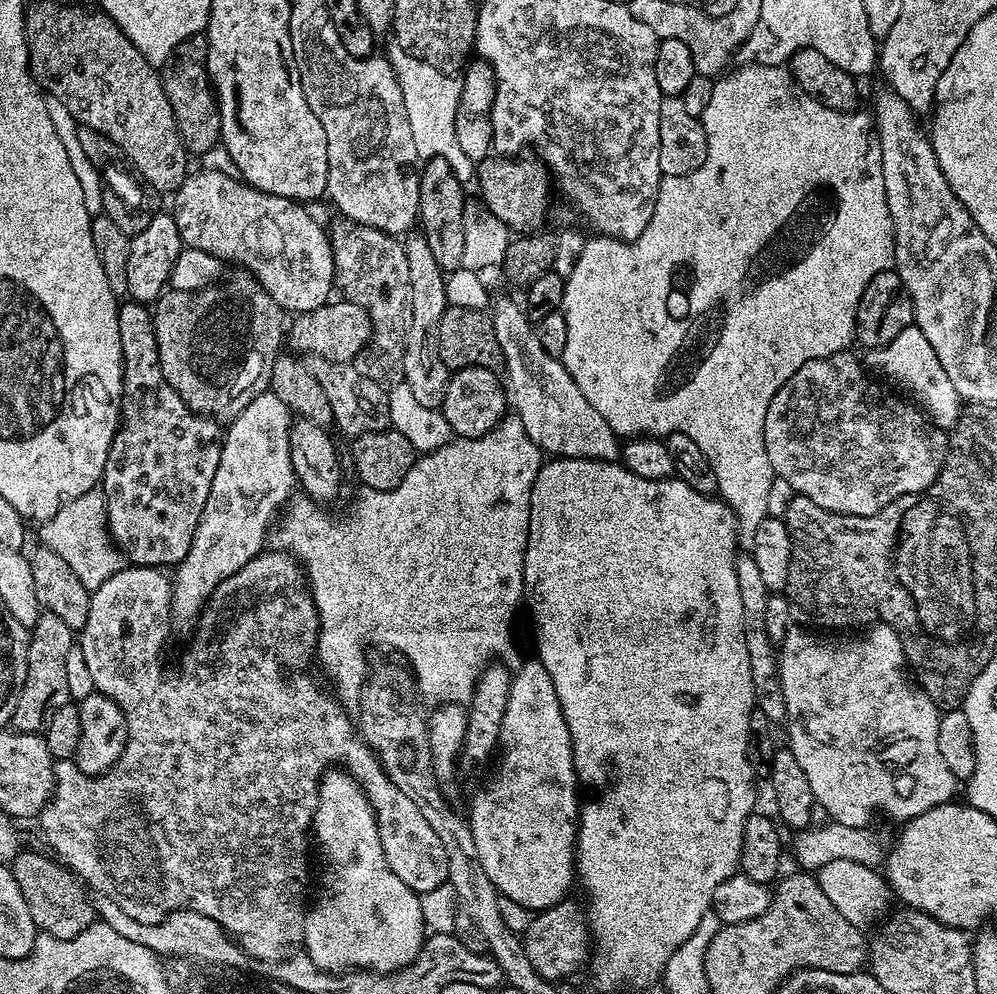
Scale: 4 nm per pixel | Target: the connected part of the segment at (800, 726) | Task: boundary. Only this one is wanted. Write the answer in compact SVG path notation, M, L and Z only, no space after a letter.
M883 622L873 623L871 627L864 630L869 630L869 632L861 631L859 634L837 635L840 636L837 640L832 637L835 635L817 634L807 627L799 627L789 627L784 639L779 641L778 644L780 684L788 712L786 727L788 726L789 741L787 743L790 745L794 758L802 766L807 781L810 782L815 803L820 808L821 806L824 807L824 812L828 815L827 819L831 823L841 824L842 826L868 828L871 825L872 815L876 811L885 812L886 815L900 820L899 822L907 822L918 814L926 814L926 810L930 810L934 806L949 803L955 797L952 795L955 794L956 788L958 788L958 781L954 778L954 774L950 774L950 769L946 767L946 761L942 759L942 754L938 750L938 722L942 712L938 705L924 693L923 688L914 679L913 673L906 667L904 647L900 635L891 626Z

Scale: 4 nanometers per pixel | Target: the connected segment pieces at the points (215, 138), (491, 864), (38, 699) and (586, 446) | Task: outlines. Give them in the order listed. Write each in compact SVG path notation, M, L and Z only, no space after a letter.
M197 34L186 38L176 49L168 63L159 69L160 81L170 98L170 110L174 110L176 125L185 148L193 157L203 157L204 153L221 143L220 107L216 94L212 91L212 79L208 76L208 38Z
M531 658L520 669L515 669L510 694L506 702L506 710L502 716L502 726L500 727L500 742L498 745L499 755L504 755L500 760L500 769L492 776L492 781L485 788L480 788L476 792L476 797L472 800L472 809L466 813L468 829L472 831L474 838L474 850L476 851L476 861L480 863L484 877L496 888L501 897L513 899L514 902L533 913L543 912L545 908L552 908L559 904L561 900L569 895L568 892L574 888L576 880L576 827L580 824L580 806L582 803L581 793L578 791L578 781L576 779L576 767L572 757L572 739L570 730L566 726L566 718L562 714L562 706L558 702L558 694L554 690L554 678L550 678L550 673L546 671L546 666L538 658Z
M41 611L28 638L28 665L22 690L18 694L18 706L10 721L18 732L43 733L50 714L70 703L70 686L66 686L66 654L74 647L74 630L58 618L58 614Z
M500 300L491 305L490 315L494 334L498 334L498 346L502 346L503 371L508 372L506 392L528 437L556 458L615 461L622 452L616 429L594 410L594 406L590 406L590 402L586 402L582 390L578 390L574 378L570 378L564 368L563 359L542 350L542 342L538 342L538 334L527 311L512 300Z

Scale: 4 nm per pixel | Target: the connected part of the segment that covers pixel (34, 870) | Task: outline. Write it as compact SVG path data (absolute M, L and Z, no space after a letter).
M22 850L12 859L10 867L14 882L18 882L18 890L22 890L22 898L26 898L26 906L30 906L30 918L34 918L37 929L43 935L69 940L94 923L97 919L96 906L76 873L59 859L48 856Z

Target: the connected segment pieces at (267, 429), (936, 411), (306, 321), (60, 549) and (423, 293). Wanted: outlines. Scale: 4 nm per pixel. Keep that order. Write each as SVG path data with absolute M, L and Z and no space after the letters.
M262 390L227 425L218 470L214 470L210 498L206 498L198 530L194 530L194 542L186 558L174 568L172 618L177 625L195 625L217 586L265 551L264 539L269 539L272 519L294 492L290 462L293 423L293 413L286 404L271 390Z
M913 326L902 330L902 334L898 334L898 338L891 340L885 348L869 351L867 355L867 367L872 370L881 368L890 379L897 380L904 388L909 388L913 392L911 395L919 401L923 411L937 428L951 430L956 427L956 419L962 411L960 395L958 390L954 390L954 382L950 382L946 370L942 370L942 362L938 362L934 346L930 346L926 334L922 334L920 328Z
M343 298L338 302L323 304L318 310L299 313L296 320L291 321L286 332L286 344L293 353L304 354L309 357L317 356L331 364L352 364L356 357L368 347L372 340L372 323L370 314L357 304L351 304Z
M93 490L82 494L82 498L74 498L54 518L43 521L40 532L43 547L54 550L58 558L64 559L66 566L74 570L89 590L102 586L114 573L122 567L122 553L116 547L108 531L108 507L104 501L104 493L100 490Z
M413 230L403 237L406 262L410 266L408 283L408 306L410 323L404 338L403 383L408 384L410 391L420 405L439 409L444 403L444 391L448 385L450 369L440 361L436 339L438 322L445 308L449 307L445 286L445 273L440 271L434 254L430 251L430 242L426 242L423 231Z

